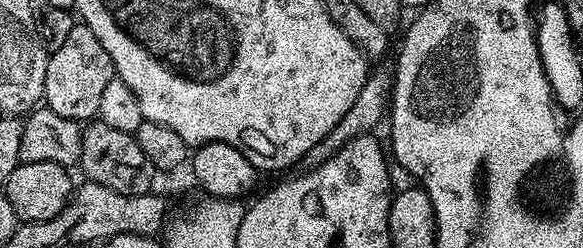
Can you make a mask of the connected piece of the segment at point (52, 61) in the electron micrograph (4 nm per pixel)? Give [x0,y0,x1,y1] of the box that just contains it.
[44,22,116,121]

